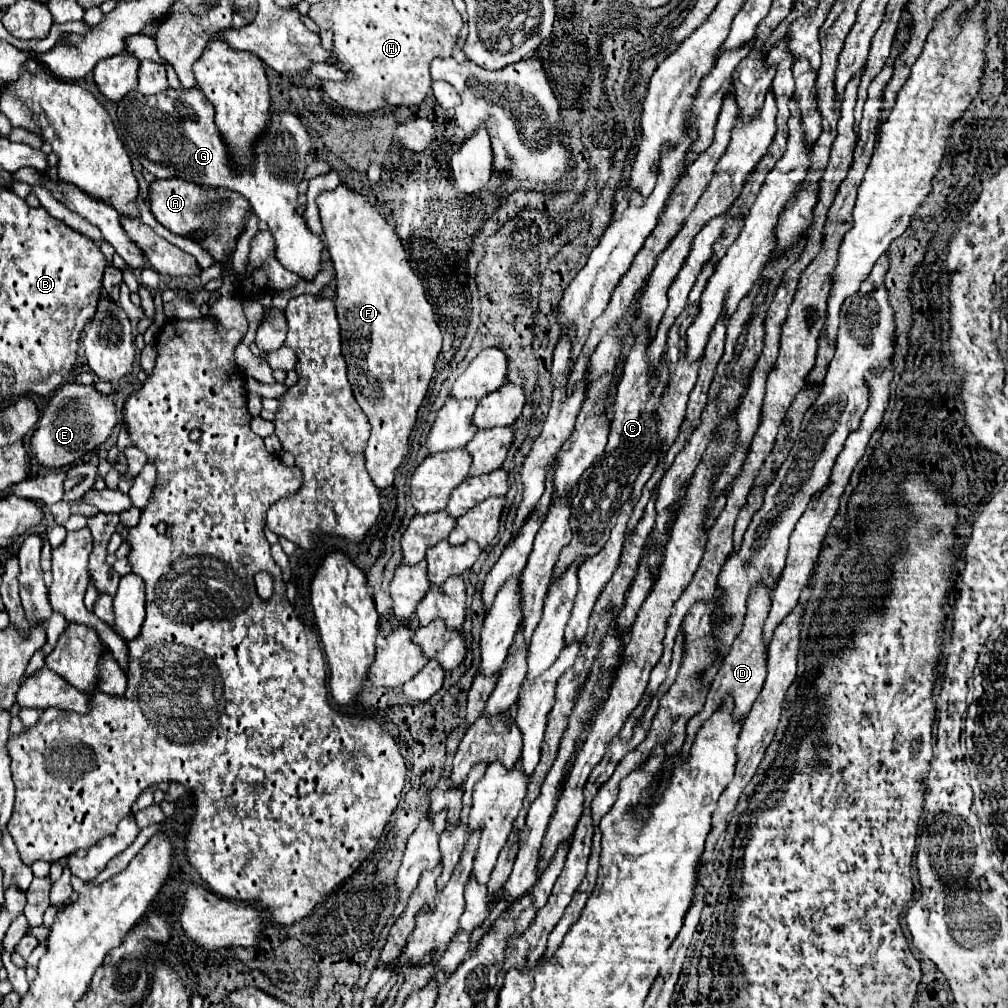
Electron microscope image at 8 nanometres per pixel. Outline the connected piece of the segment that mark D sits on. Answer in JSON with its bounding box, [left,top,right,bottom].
[681,583,773,755]

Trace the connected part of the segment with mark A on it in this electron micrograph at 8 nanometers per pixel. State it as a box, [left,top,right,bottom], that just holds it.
[149,179,249,263]

